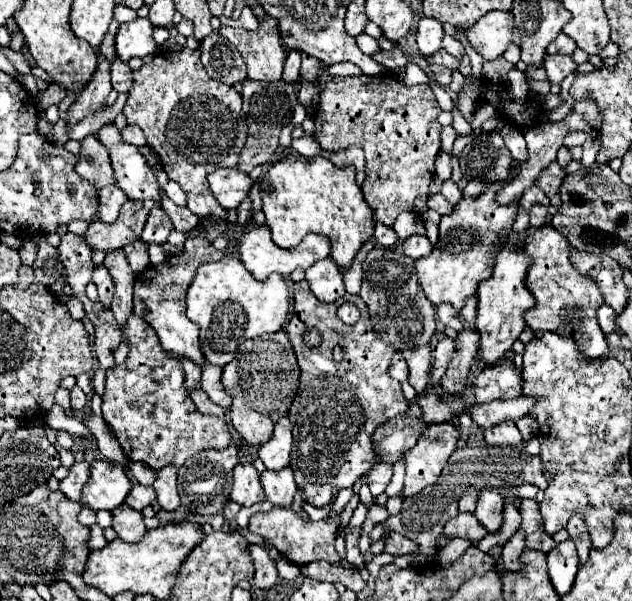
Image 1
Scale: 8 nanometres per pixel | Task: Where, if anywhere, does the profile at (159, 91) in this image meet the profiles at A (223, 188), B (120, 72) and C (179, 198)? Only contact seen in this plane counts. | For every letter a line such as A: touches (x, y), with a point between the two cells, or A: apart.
A: touches (210, 187)
B: touches (132, 81)
C: touches (181, 188)

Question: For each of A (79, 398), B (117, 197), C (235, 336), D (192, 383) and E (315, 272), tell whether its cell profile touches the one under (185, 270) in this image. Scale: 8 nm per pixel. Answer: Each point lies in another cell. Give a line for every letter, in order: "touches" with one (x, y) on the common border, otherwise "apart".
A: apart
B: apart
C: touches (185, 307)
D: touches (191, 361)
E: apart

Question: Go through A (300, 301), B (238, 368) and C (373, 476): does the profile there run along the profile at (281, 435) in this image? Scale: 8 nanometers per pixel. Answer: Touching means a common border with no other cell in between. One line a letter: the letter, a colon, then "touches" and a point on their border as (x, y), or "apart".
A: touches (293, 438)
B: touches (272, 429)
C: apart

